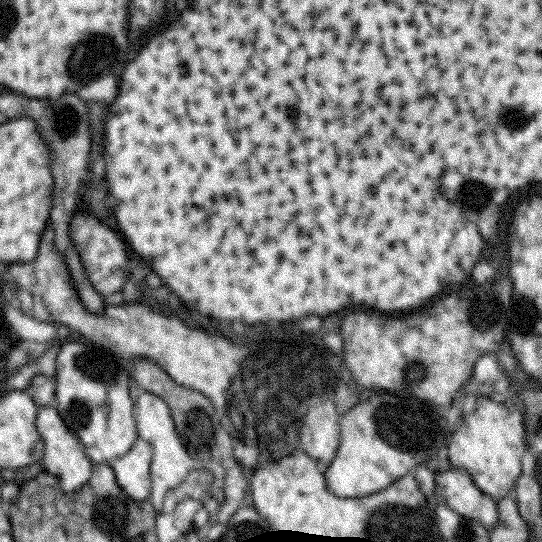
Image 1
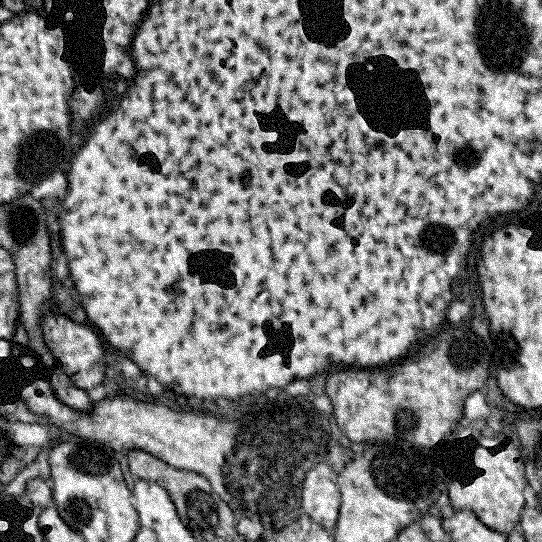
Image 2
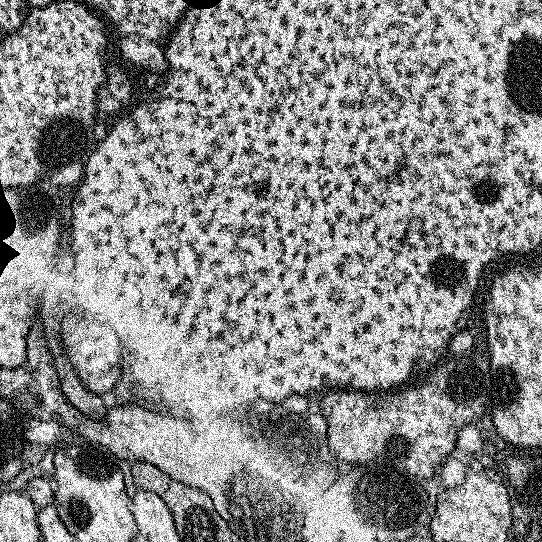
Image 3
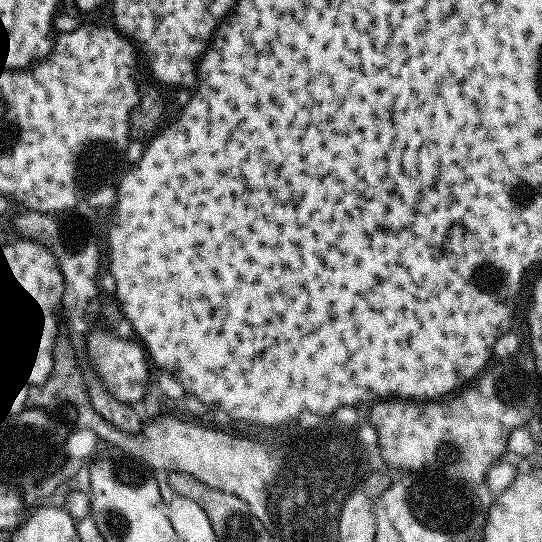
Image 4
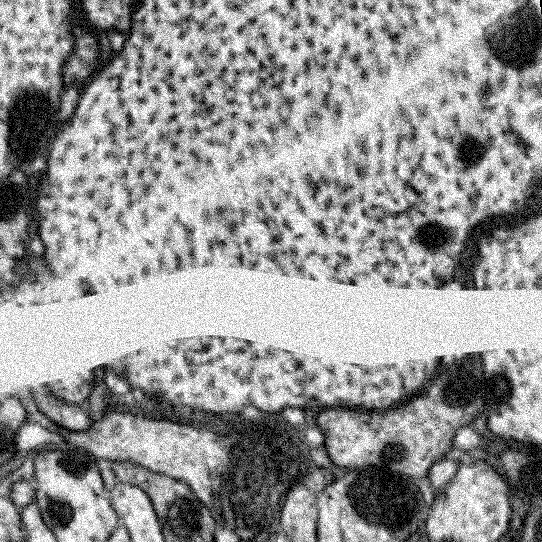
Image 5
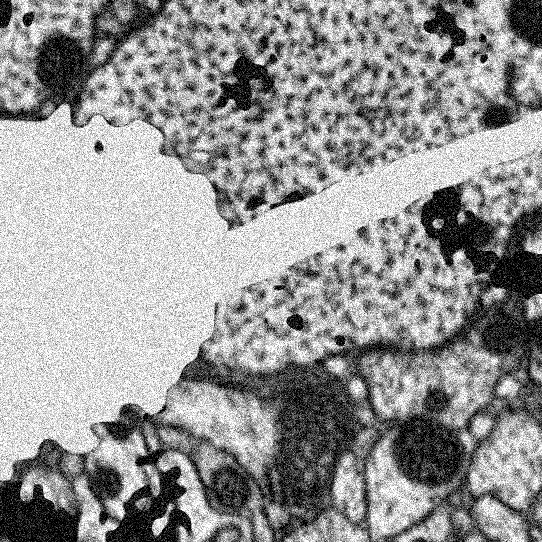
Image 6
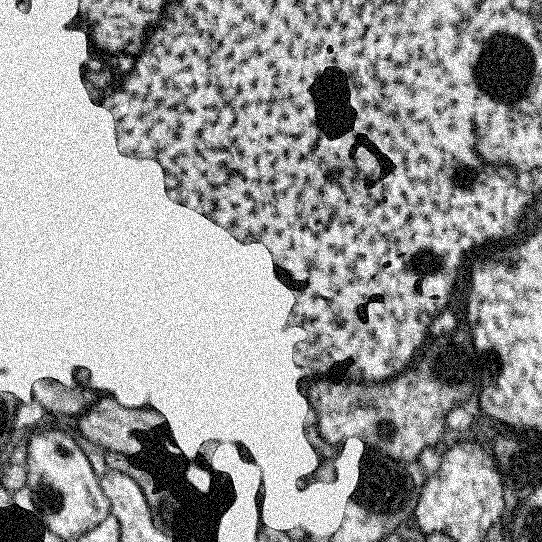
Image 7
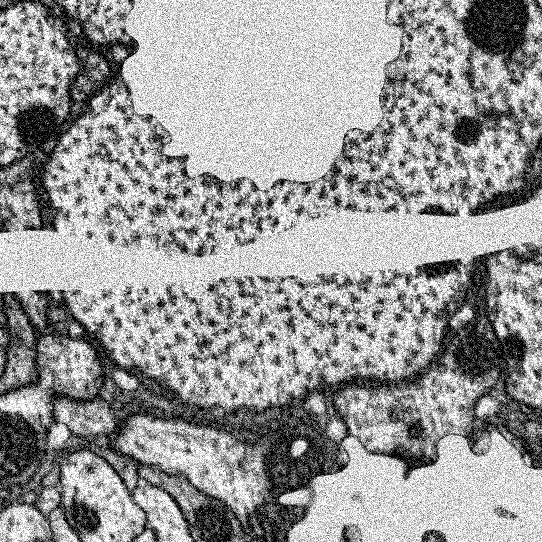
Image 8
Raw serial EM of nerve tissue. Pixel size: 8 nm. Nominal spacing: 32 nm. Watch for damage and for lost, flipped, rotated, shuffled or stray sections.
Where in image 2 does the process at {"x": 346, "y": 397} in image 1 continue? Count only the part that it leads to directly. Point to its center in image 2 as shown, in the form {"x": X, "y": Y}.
{"x": 338, "y": 456}

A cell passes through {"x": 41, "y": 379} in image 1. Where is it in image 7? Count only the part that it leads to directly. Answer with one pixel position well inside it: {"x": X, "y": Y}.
{"x": 16, "y": 477}

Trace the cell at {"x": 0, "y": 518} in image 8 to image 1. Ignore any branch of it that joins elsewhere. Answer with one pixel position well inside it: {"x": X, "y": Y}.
{"x": 5, "y": 434}

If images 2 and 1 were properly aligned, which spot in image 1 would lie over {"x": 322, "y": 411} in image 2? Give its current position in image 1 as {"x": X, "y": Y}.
{"x": 335, "y": 351}

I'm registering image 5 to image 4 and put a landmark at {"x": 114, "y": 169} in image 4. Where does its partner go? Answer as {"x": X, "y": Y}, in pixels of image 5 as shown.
{"x": 47, "y": 130}

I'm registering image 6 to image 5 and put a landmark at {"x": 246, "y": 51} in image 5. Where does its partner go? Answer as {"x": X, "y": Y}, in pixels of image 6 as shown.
{"x": 288, "y": 24}

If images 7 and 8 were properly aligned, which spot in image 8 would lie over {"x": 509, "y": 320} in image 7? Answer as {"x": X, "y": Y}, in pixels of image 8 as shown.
{"x": 528, "y": 308}

